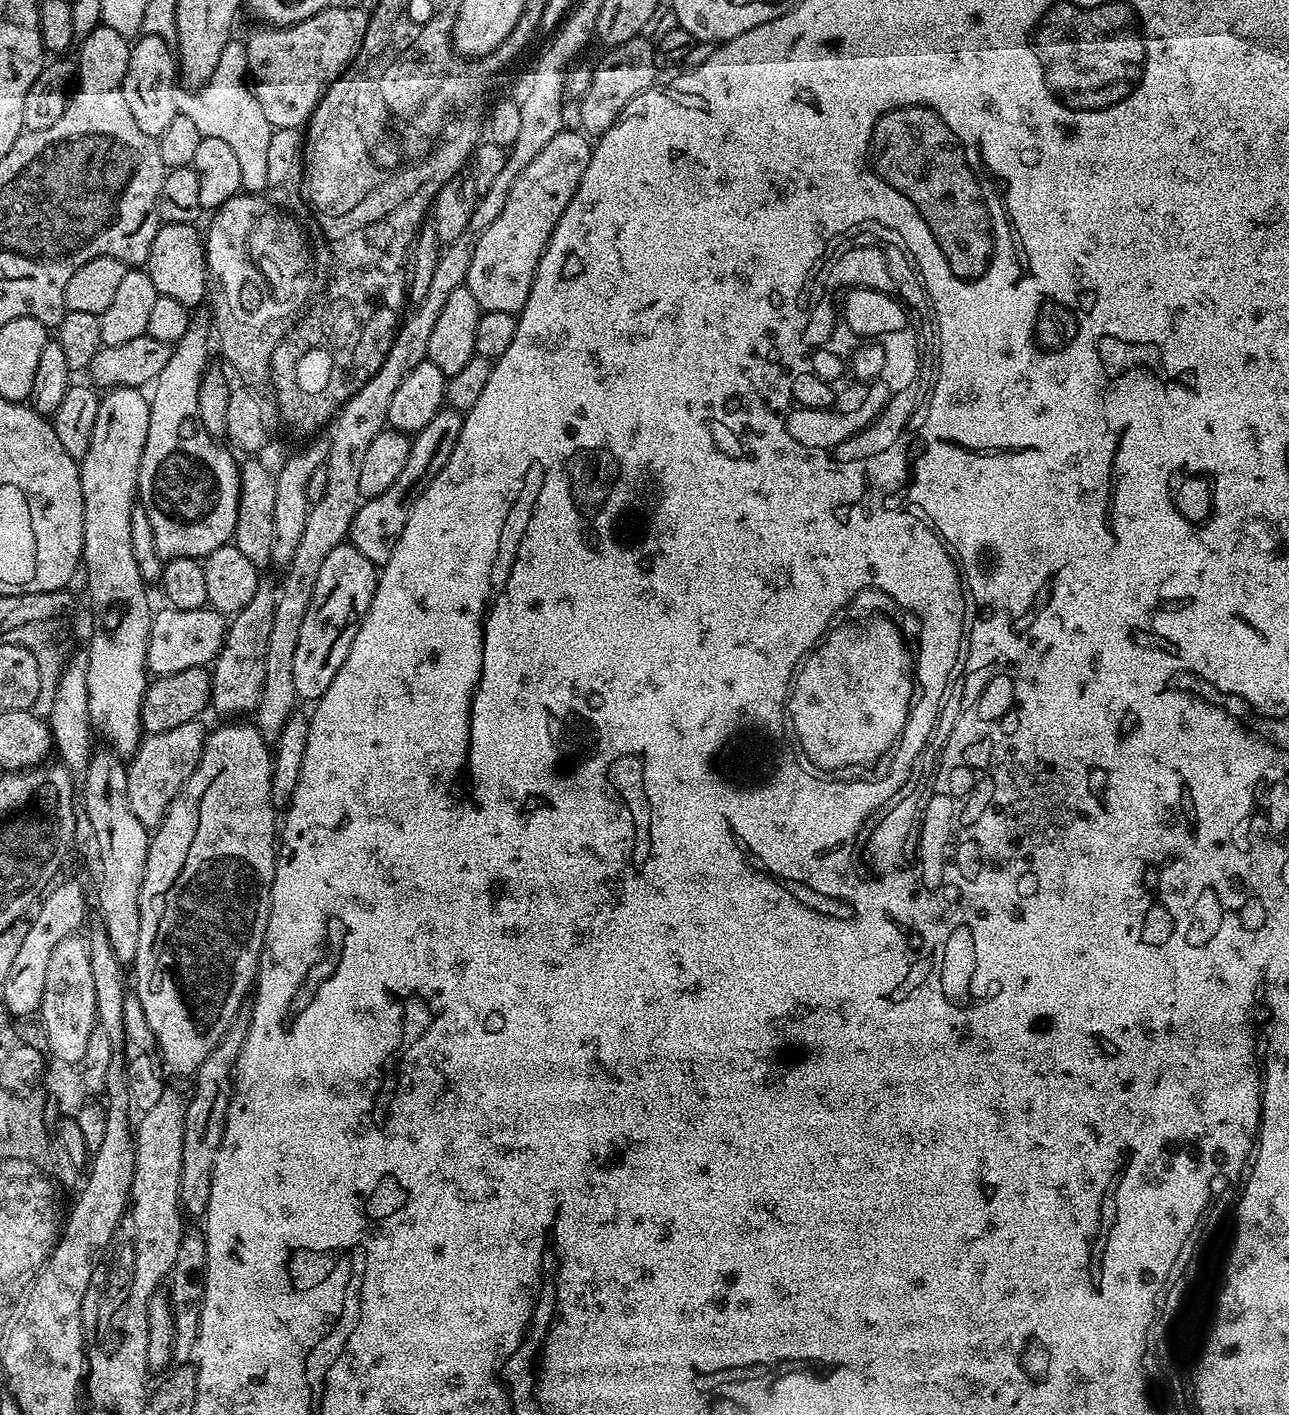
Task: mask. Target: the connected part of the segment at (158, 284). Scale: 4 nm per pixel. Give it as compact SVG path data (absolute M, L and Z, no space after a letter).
M165 224L154 234L154 246L150 246L146 271L150 282L154 282L157 294L174 298L190 310L204 300L208 292L210 271L205 256L205 237L196 224Z

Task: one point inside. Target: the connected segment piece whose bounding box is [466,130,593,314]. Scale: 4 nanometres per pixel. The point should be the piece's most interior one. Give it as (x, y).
(507, 254)

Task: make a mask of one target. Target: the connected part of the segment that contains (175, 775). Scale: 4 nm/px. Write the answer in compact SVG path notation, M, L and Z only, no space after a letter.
M191 720L182 726L174 726L174 730L166 730L162 734L145 735L134 755L127 761L128 801L130 810L134 810L134 818L142 822L149 830L155 829L164 819L168 808L182 790L186 778L194 774L204 749L206 728L200 722Z

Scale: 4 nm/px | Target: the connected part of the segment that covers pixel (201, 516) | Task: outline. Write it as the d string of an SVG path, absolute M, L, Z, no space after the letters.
M193 322L186 334L182 334L182 338L174 345L170 362L166 362L162 374L158 374L154 381L151 389L153 392L150 392L150 426L138 474L138 503L145 507L150 529L153 530L154 546L165 561L174 558L200 560L218 550L218 546L229 543L236 535L240 501L240 468L236 464L237 457L227 447L224 449L224 444L219 439L206 432L199 418L200 381L202 373L210 364L208 336L210 340L209 329L207 332L200 322Z

